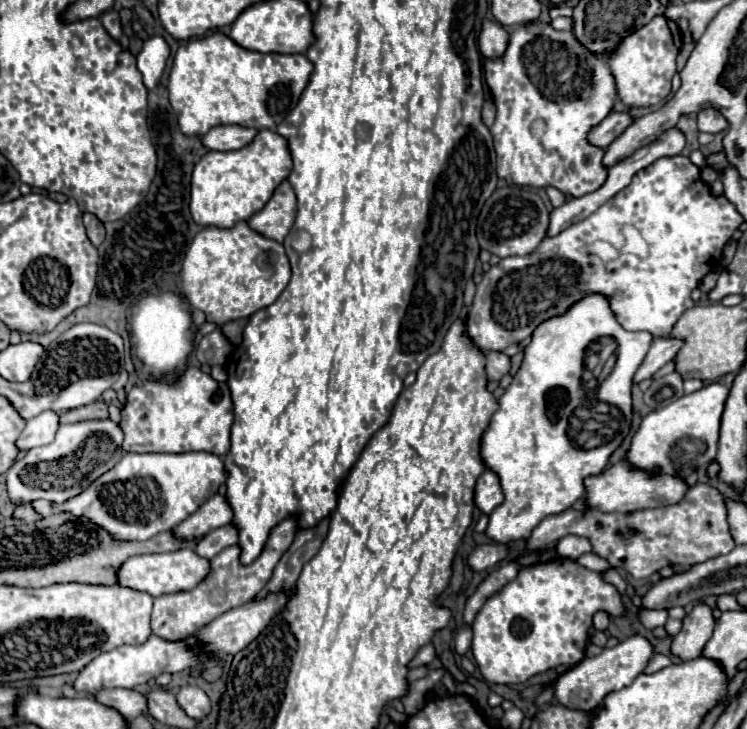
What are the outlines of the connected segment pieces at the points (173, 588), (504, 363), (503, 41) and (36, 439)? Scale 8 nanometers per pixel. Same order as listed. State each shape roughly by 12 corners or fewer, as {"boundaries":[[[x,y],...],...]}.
{"boundaries":[[[192,548],[128,558],[118,584],[162,596],[196,588],[210,562]],[[486,352],[488,380],[500,380],[510,370],[510,356]],[[484,20],[478,46],[482,56],[498,58],[508,46],[508,32]],[[46,410],[28,420],[18,450],[50,444],[58,428],[58,414]]]}

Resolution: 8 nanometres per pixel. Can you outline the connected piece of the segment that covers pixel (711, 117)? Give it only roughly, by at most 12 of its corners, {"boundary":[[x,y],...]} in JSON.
{"boundary":[[714,108],[698,112],[698,130],[718,134],[728,120]]}

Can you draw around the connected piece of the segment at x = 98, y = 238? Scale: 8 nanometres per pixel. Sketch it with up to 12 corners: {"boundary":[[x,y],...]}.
{"boundary":[[84,214],[90,242],[98,248],[106,236],[94,214]]}

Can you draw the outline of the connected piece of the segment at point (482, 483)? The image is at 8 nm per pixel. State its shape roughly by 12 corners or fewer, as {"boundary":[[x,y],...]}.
{"boundary":[[486,470],[474,490],[474,504],[492,514],[504,502],[498,476]]}

